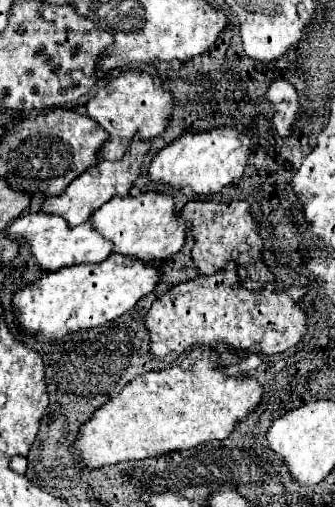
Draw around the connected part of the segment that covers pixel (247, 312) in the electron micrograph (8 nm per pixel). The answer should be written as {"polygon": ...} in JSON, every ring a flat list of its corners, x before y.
{"polygon":[[231,261,225,269,213,275,199,275,173,287,153,303,147,313,151,353,165,363,173,363,197,343,199,347,215,347,223,343,241,357,261,353,259,347,263,347,265,355,283,353,295,347,307,333,307,315,301,301,301,287,281,291,245,289,237,275,237,265]]}

